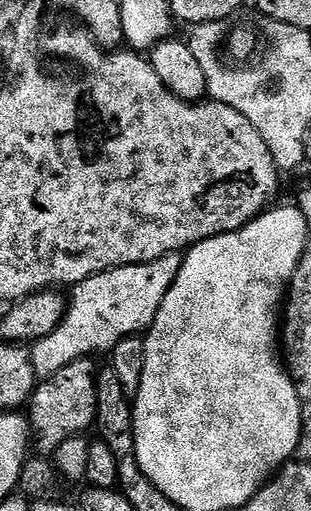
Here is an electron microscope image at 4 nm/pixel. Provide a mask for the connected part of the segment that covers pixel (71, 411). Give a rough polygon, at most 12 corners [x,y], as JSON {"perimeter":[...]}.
{"perimeter":[[91,358],[39,380],[29,436],[39,454],[90,433],[97,414]]}

